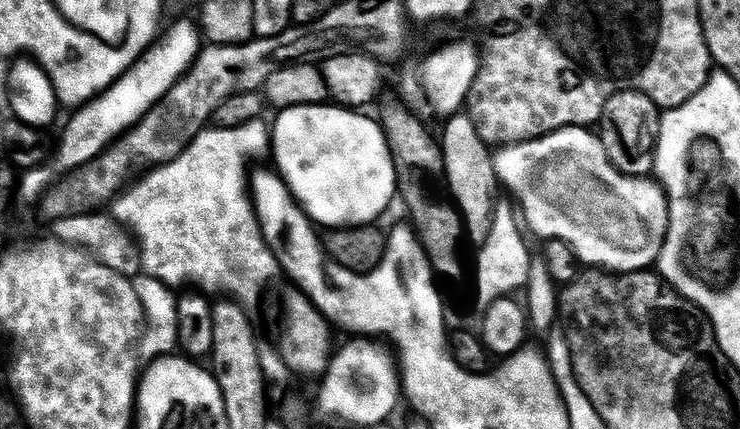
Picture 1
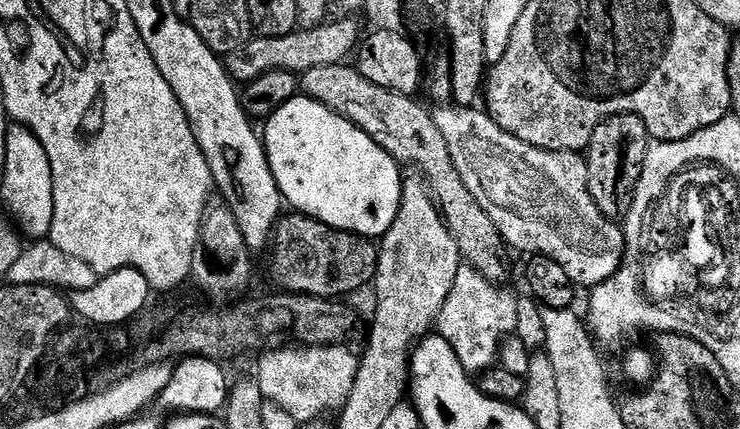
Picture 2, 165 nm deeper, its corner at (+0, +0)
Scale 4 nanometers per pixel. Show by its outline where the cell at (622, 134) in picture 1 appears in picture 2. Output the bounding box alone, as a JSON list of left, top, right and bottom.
[586,112,650,222]

